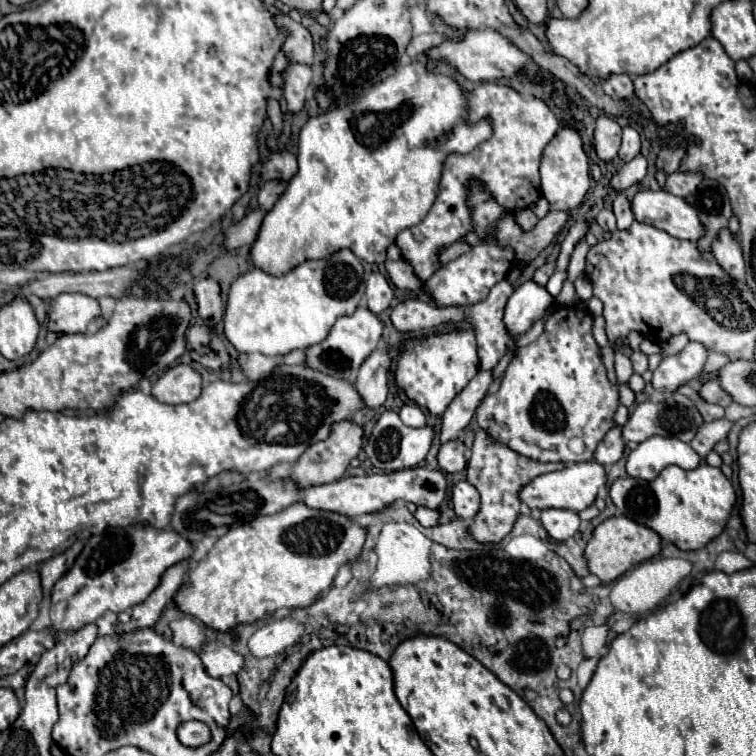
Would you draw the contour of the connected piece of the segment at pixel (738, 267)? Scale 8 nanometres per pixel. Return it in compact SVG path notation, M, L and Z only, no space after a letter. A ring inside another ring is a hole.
M721 228L713 238L713 254L723 270L727 270L735 280L745 278L745 260L741 252L739 238L731 234L729 228Z

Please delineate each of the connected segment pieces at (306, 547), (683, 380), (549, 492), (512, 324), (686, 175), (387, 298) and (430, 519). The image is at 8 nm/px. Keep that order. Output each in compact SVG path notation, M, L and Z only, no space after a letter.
M295 502L285 510L259 516L249 526L239 526L221 536L209 554L191 568L191 586L177 592L175 604L185 612L197 616L209 628L227 632L237 624L251 624L263 616L275 614L279 608L303 608L317 600L317 596L329 590L335 574L343 564L351 564L361 556L367 530L339 512L315 510L303 502Z
M689 342L679 354L663 358L659 368L653 372L653 388L663 396L673 394L701 372L707 354L709 350L705 350L705 346L699 342Z
M591 460L591 462L579 462L579 464L565 466L563 470L557 470L557 472L541 474L533 482L529 482L521 490L519 496L521 496L523 504L527 504L531 510L533 508L539 508L539 510L543 510L543 508L565 508L565 510L581 512L595 502L597 492L599 492L601 486L605 486L605 482L607 482L605 468L599 462Z
M527 280L517 286L515 292L509 296L503 314L503 324L509 338L525 334L551 304L553 296L533 280Z
M673 172L667 176L665 190L675 196L685 198L699 186L699 182L703 179L704 176L701 172Z
M371 272L367 278L367 302L369 310L373 314L379 314L391 306L393 300L393 290L387 282L387 278L381 272Z
M419 506L417 508L417 512L415 512L415 518L417 518L417 522L421 524L421 526L432 527L437 524L437 520L439 520L439 510L425 510L423 506Z

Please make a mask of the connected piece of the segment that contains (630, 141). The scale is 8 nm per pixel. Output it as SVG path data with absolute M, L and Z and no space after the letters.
M625 126L623 128L623 144L621 144L621 150L619 150L619 158L623 162L629 162L633 160L641 150L641 134L631 128L631 126Z

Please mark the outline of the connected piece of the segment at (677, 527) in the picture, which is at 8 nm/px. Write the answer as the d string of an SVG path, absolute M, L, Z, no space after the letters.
M701 462L695 470L667 466L653 482L619 478L611 486L611 500L621 514L643 526L649 526L663 540L673 542L677 548L699 550L723 532L737 496L721 468Z

